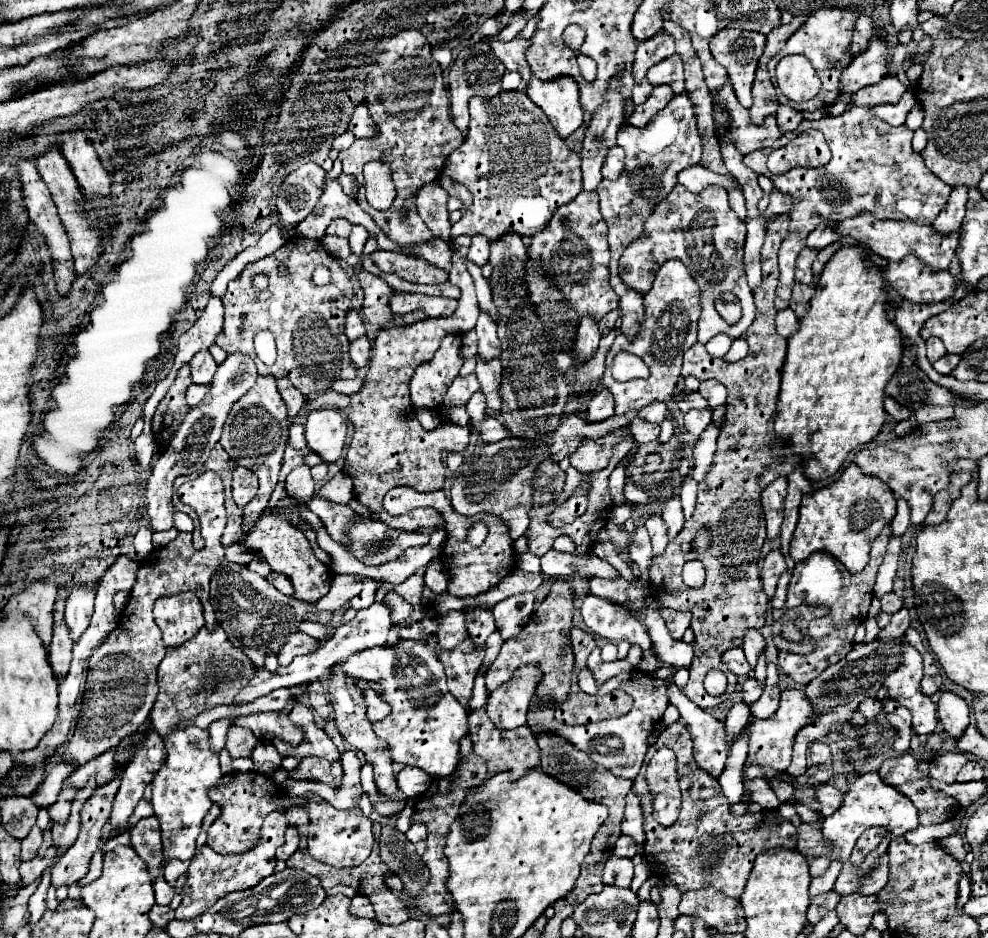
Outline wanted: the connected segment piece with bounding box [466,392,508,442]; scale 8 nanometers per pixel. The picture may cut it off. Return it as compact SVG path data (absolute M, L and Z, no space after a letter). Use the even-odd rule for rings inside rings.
M476 392L468 400L466 410L470 414L470 428L478 432L482 442L498 442L502 438L508 438L508 430L504 428L504 424L496 416L486 414L486 402L482 392Z

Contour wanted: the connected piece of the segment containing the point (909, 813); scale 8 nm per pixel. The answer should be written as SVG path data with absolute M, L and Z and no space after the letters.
M864 774L864 776L860 776L850 786L850 790L846 792L840 810L836 810L836 814L832 814L832 816L828 816L824 820L822 832L824 832L824 838L834 844L834 850L828 856L822 856L822 858L812 860L812 864L810 864L810 876L814 878L814 876L824 874L828 870L832 858L836 858L842 864L842 870L840 870L840 876L834 882L834 892L838 892L841 896L852 894L852 892L860 892L864 876L870 876L870 872L868 872L870 870L870 864L866 860L864 862L864 868L852 868L850 866L850 852L852 852L858 836L866 828L870 828L870 826L884 826L892 836L906 834L906 832L916 830L920 826L920 822L918 822L918 810L910 802L910 798L904 796L904 794L900 794L894 786L884 784L878 778L878 774Z

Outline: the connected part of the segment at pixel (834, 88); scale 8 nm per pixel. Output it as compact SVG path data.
M856 6L814 10L808 16L808 20L788 38L786 46L778 52L778 54L804 54L822 80L822 88L820 88L818 96L814 96L808 102L802 102L802 104L794 102L796 110L800 110L800 112L826 110L830 104L834 104L838 100L838 96L840 96L840 74L844 72L844 68L848 68L848 62L852 62L852 52L848 50L848 46L852 42L856 16L858 16Z

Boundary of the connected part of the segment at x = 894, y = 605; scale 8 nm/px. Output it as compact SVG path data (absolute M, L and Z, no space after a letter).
M894 592L884 594L880 602L882 602L882 610L884 610L884 612L888 612L888 614L894 614L894 612L898 612L898 610L902 608L902 600L900 600Z

